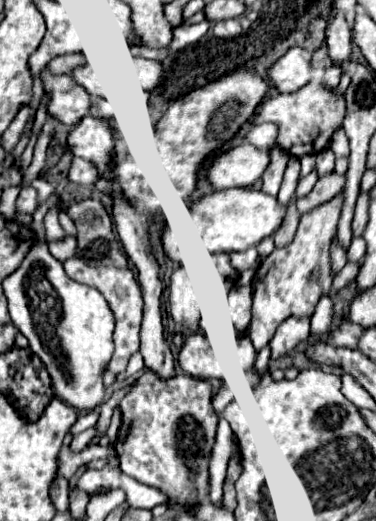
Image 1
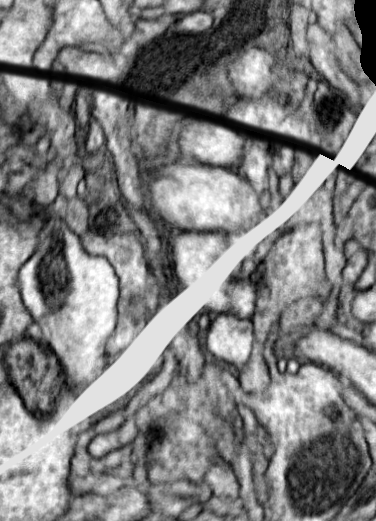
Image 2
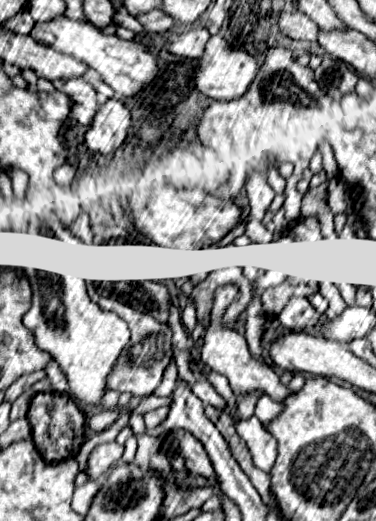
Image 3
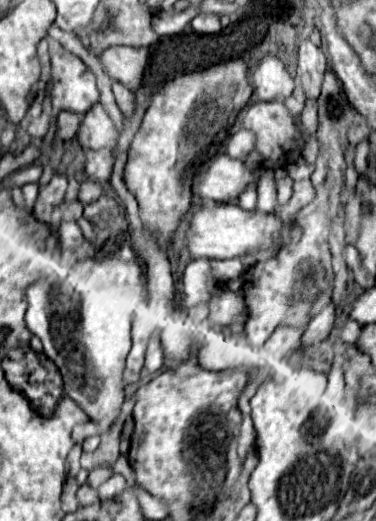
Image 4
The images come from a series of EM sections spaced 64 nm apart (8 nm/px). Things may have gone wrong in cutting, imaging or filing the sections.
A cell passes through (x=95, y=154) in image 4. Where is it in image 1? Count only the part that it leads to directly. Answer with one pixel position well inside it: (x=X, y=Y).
(x=83, y=173)

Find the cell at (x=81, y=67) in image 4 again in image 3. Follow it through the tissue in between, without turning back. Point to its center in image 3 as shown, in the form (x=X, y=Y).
(x=83, y=94)

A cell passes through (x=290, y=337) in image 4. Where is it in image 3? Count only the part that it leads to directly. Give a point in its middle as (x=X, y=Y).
(x=301, y=316)

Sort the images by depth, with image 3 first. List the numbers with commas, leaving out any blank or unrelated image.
3, 2, 1, 4

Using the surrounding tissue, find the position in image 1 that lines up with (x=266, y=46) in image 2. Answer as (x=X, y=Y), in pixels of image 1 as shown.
(x=299, y=43)

